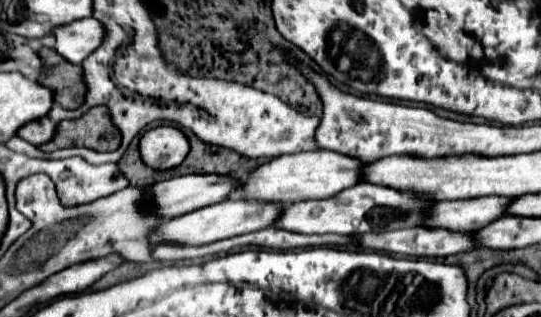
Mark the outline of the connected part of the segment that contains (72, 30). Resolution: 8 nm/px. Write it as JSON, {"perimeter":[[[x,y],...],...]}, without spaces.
{"perimeter":[[[79,19],[67,25],[59,25],[53,29],[55,35],[55,51],[67,61],[79,65],[93,49],[97,49],[105,37],[105,27],[93,19]]]}

